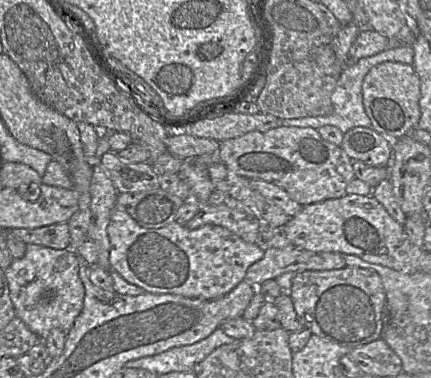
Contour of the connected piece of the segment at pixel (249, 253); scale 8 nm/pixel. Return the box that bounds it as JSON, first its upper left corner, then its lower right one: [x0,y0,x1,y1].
[107,207,265,300]

